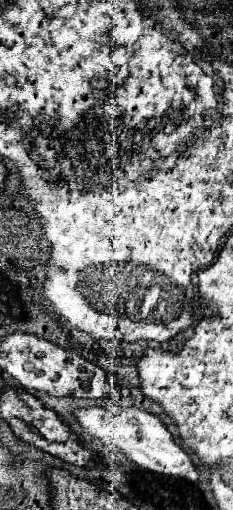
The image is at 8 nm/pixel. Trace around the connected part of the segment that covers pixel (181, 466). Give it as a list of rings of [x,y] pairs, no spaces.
[[[87,407],[87,409],[75,411],[75,417],[79,419],[85,433],[101,439],[109,447],[117,447],[129,459],[133,459],[139,467],[153,471],[153,473],[159,473],[159,475],[165,475],[165,477],[187,479],[193,485],[199,481],[199,471],[197,471],[195,463],[175,443],[173,435],[165,427],[165,423],[161,423],[159,417],[155,417],[143,409],[137,409],[137,407],[127,407],[127,409],[121,409],[121,407],[109,407],[109,409],[107,407]]]

